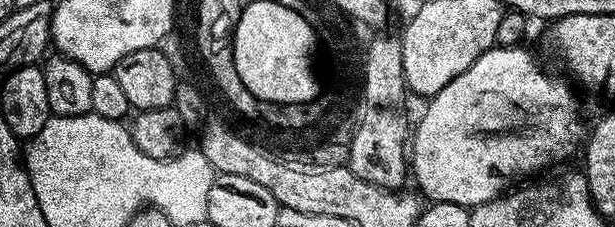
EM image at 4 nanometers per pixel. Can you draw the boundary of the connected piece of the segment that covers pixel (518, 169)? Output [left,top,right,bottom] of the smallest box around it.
[410,45,586,208]

